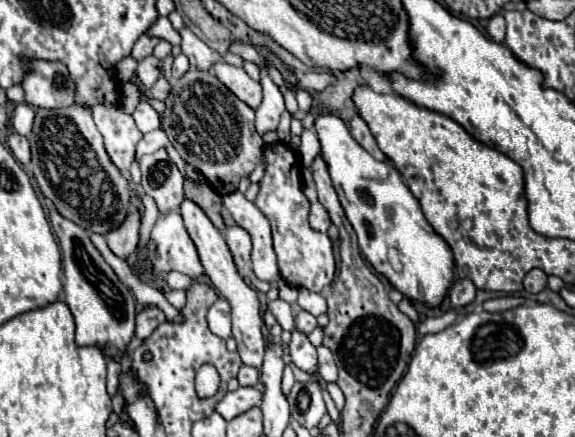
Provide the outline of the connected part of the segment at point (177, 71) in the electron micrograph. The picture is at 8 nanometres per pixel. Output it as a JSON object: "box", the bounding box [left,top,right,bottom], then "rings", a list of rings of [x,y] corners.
{"box":[172,54,188,78],"rings":[[[178,54],[172,64],[172,78],[180,78],[188,72],[188,58],[184,54]]]}

